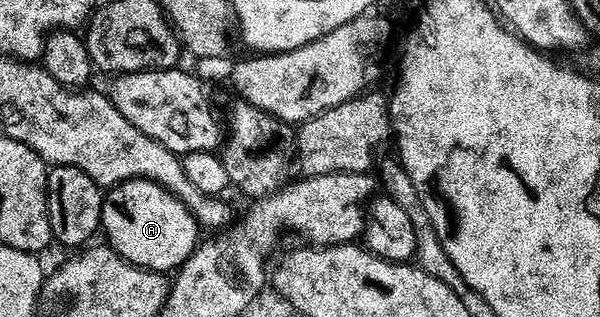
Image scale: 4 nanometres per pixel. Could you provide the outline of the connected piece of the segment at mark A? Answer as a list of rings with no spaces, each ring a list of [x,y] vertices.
[[[128,180],[119,184],[105,197],[101,215],[103,236],[106,236],[108,247],[114,248],[128,264],[151,272],[173,274],[180,270],[199,247],[197,219],[189,213],[189,208],[178,196],[172,196],[167,189],[161,188],[152,180]]]

